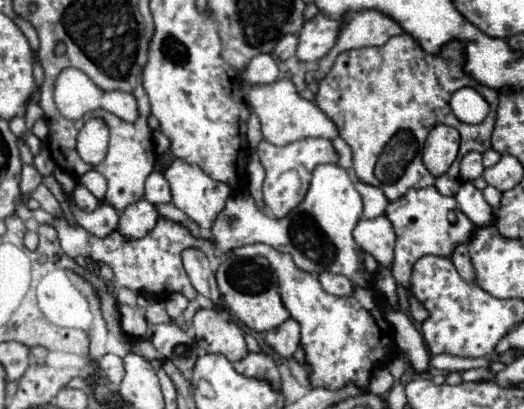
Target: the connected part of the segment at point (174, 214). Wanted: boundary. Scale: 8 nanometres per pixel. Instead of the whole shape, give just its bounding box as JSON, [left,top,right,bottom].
[156,204,200,236]

